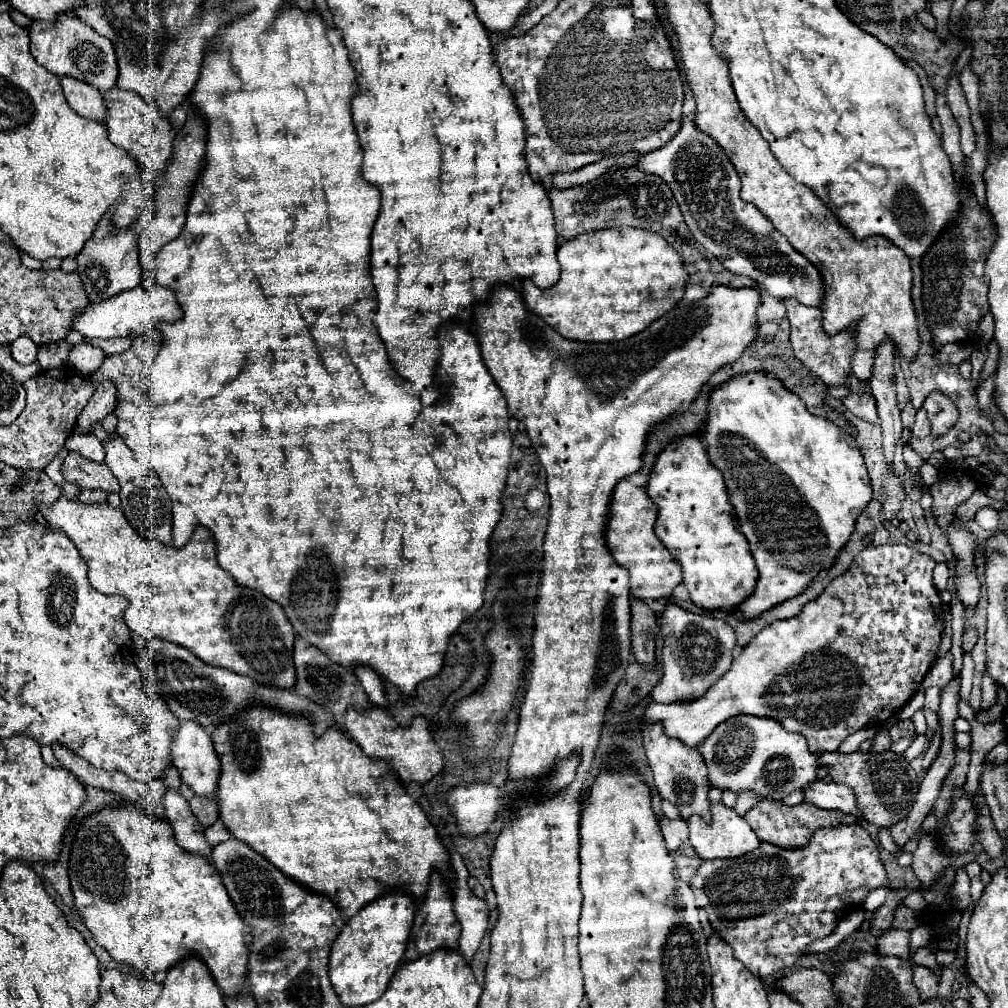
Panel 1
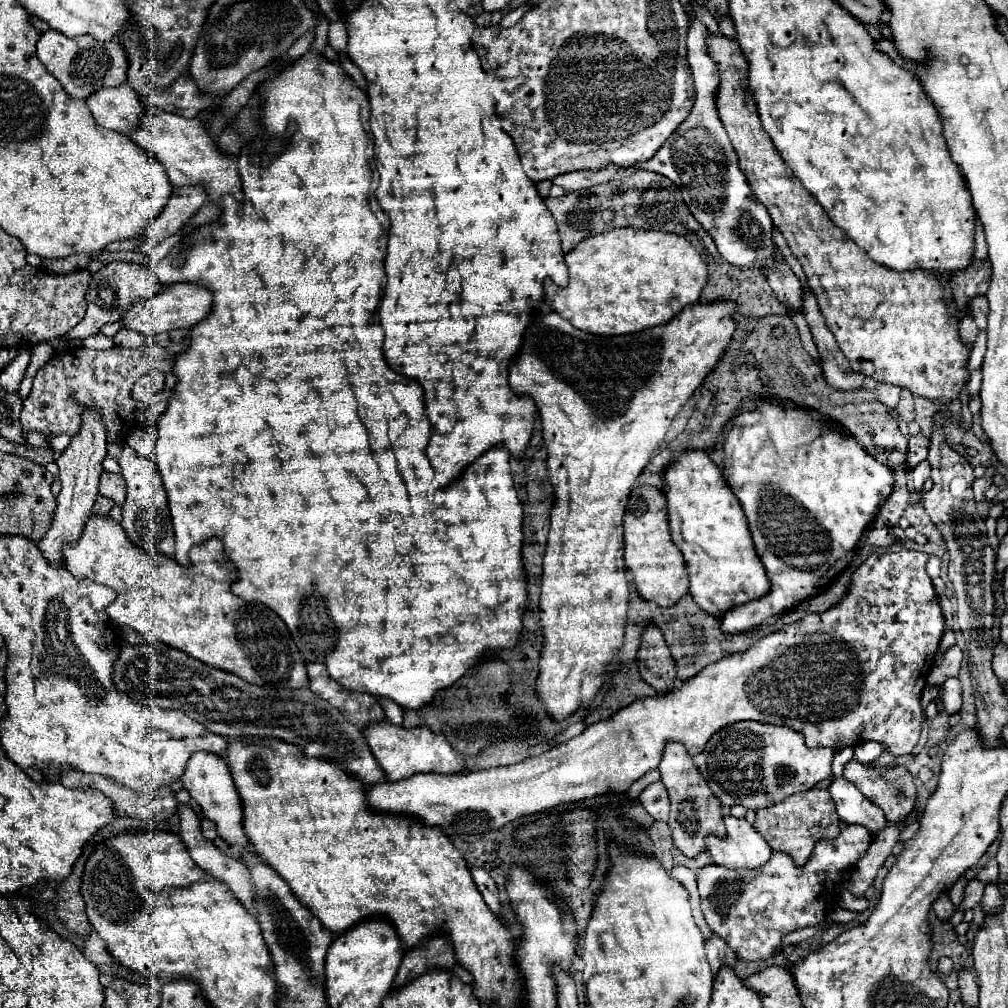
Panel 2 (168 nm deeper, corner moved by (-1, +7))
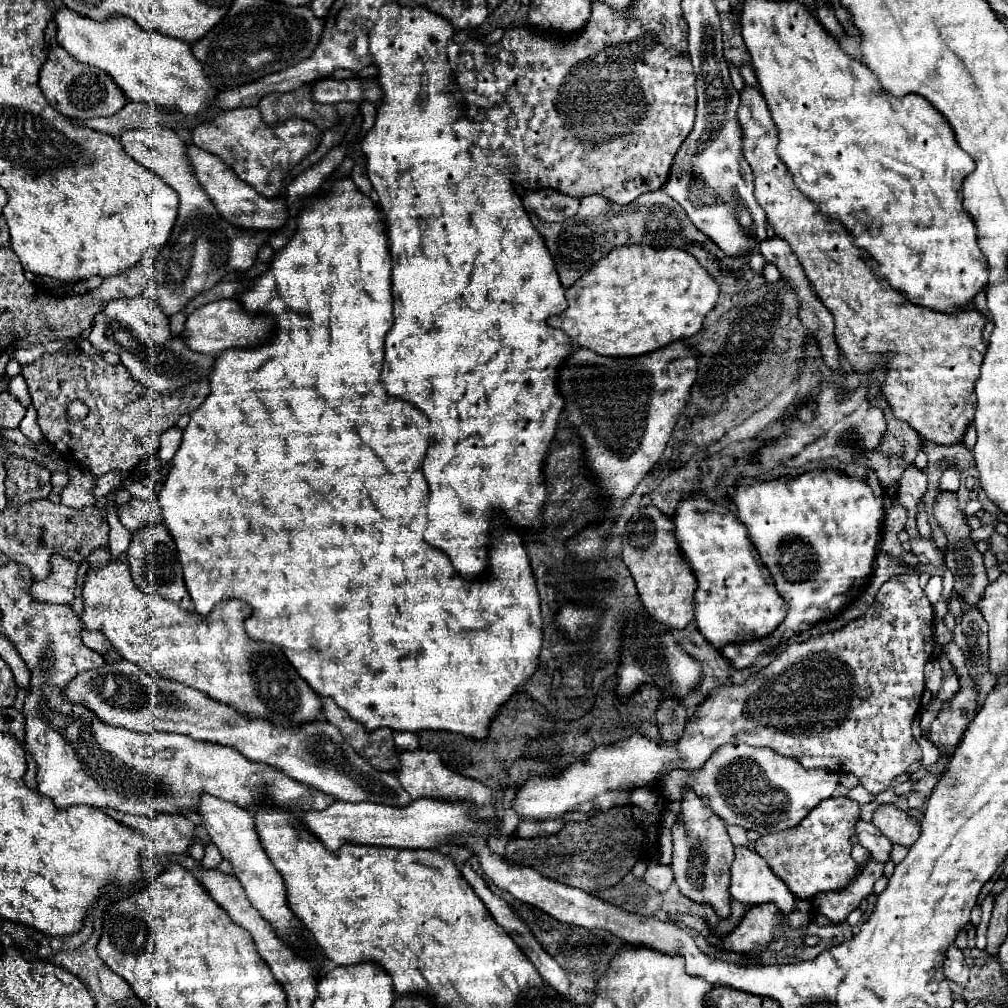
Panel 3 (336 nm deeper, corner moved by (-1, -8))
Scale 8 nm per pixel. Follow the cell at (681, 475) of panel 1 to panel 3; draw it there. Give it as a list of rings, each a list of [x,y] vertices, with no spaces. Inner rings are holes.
[[[703,493],[683,497],[673,521],[681,553],[697,579],[693,609],[701,635],[719,649],[727,643],[769,635],[783,621],[787,605],[775,591],[775,583],[751,543],[747,527],[729,509],[707,499]]]

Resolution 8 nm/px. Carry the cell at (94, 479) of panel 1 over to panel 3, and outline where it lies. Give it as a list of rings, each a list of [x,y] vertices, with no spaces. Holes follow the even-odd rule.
[[[131,497],[129,503],[117,505],[117,517],[129,531],[137,531],[139,527],[143,527],[147,523],[161,521],[159,501],[157,501],[157,497],[151,497],[147,501]]]

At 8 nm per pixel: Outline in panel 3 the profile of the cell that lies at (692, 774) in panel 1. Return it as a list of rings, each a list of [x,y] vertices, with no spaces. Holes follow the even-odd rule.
[[[685,787],[681,799],[681,811],[671,827],[671,833],[673,833],[671,869],[675,873],[675,883],[679,891],[691,897],[693,901],[713,905],[717,915],[727,917],[731,901],[727,883],[729,883],[729,867],[733,863],[733,843],[727,835],[725,821],[717,817],[711,811],[711,807],[707,807],[691,787]]]

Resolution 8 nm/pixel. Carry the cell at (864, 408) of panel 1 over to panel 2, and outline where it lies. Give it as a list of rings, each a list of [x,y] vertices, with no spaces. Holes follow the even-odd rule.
[[[809,288],[803,290],[803,316],[805,316],[807,324],[809,324],[815,346],[819,350],[821,368],[823,368],[827,384],[837,388],[837,390],[859,388],[865,382],[865,376],[851,370],[849,360],[839,350],[831,330],[827,328],[821,312],[819,312],[819,304],[815,300],[815,294]]]

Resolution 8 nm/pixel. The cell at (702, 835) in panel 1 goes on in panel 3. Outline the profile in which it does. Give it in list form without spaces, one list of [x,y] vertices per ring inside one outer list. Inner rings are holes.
[[[735,847],[735,861],[731,865],[729,893],[745,905],[773,901],[781,911],[795,909],[795,895],[771,871],[767,861],[749,847]]]

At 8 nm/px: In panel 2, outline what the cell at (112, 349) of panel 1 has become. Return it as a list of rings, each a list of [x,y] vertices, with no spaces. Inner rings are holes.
[[[119,330],[115,336],[115,344],[126,348],[141,348],[151,342],[151,336],[143,336],[135,330]]]

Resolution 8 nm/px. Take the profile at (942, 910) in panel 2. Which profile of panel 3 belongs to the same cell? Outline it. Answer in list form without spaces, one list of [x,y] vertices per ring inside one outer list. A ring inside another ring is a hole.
[[[951,945],[945,953],[945,963],[943,963],[943,973],[947,979],[967,985],[969,983],[969,967],[965,963],[965,957],[957,945]]]

